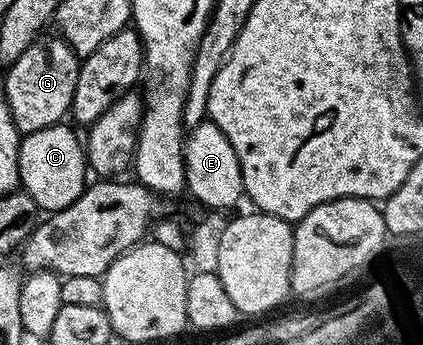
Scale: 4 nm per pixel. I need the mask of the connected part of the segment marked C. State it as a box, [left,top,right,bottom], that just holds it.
[19,123,87,214]

